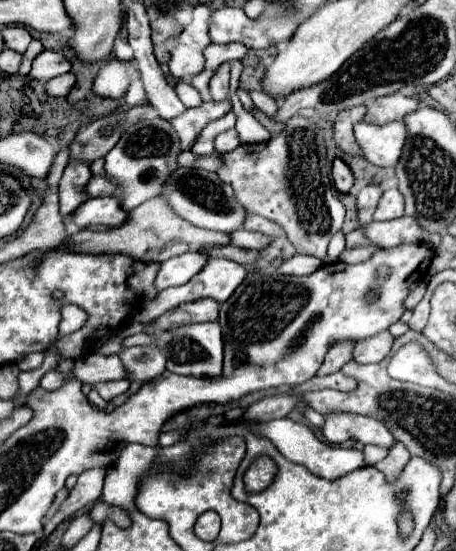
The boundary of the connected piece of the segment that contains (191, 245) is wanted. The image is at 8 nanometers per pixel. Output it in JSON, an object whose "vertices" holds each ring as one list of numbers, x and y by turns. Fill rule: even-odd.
{"vertices":[[153,197,151,201,145,201,143,205,133,209,125,225,101,233,81,229,79,233,71,235,71,241,67,241,63,249,83,251,83,253,123,253,141,263,161,263,165,259,183,255,187,251,207,255,211,247,223,247,223,245,229,245,229,233,195,227,189,221,183,221,177,213,171,213,171,207,161,197]]}

